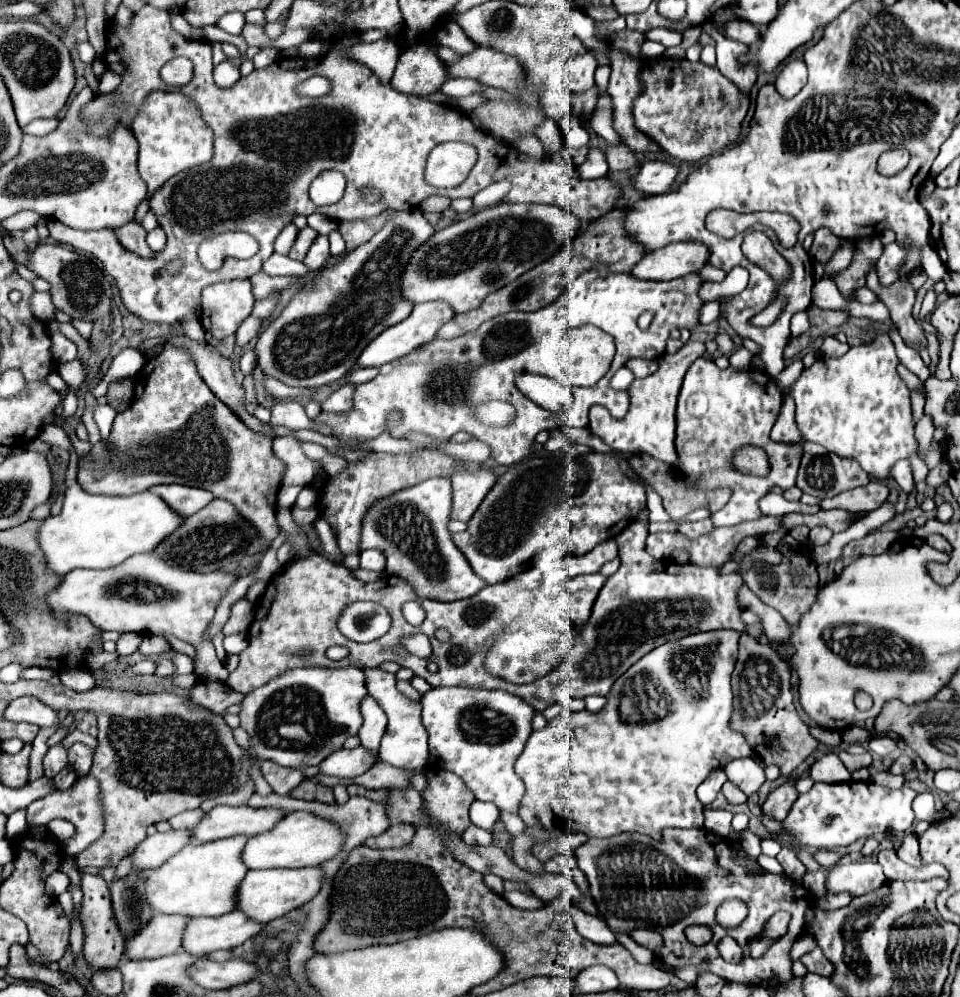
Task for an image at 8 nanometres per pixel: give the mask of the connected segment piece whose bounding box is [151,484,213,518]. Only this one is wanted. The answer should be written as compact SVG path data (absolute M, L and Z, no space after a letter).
M167 484L167 486L153 486L151 492L159 494L173 510L179 510L185 518L193 516L197 510L205 508L211 500L213 494L203 490L203 488L193 488L193 486L181 486L181 484Z

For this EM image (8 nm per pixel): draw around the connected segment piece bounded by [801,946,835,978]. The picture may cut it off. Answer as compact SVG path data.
M817 946L815 950L811 950L811 952L807 952L807 954L801 958L801 962L807 966L809 972L817 972L817 974L827 976L827 978L831 978L833 972L835 972L835 966L823 956L823 952L819 950L819 946Z

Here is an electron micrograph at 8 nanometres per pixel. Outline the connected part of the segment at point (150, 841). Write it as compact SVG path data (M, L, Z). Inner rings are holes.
M169 830L165 834L149 836L129 854L133 856L133 870L149 870L165 864L191 840L191 830Z

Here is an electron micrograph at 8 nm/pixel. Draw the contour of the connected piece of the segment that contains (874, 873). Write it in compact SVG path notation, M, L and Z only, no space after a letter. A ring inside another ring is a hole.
M851 862L851 864L839 864L829 868L825 888L831 894L849 892L851 896L861 896L871 890L877 890L885 882L885 874L881 864L877 862Z

